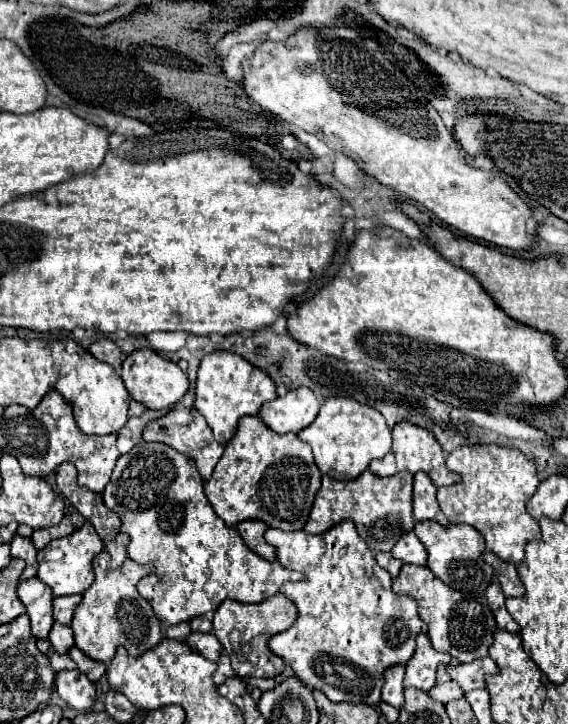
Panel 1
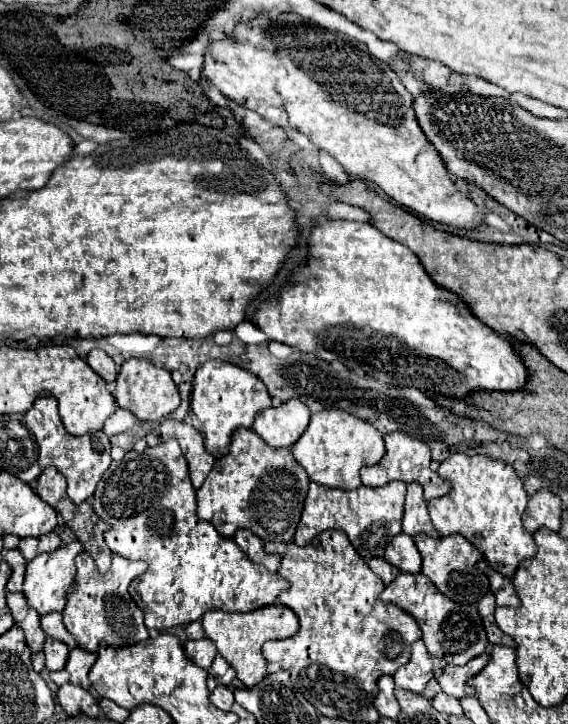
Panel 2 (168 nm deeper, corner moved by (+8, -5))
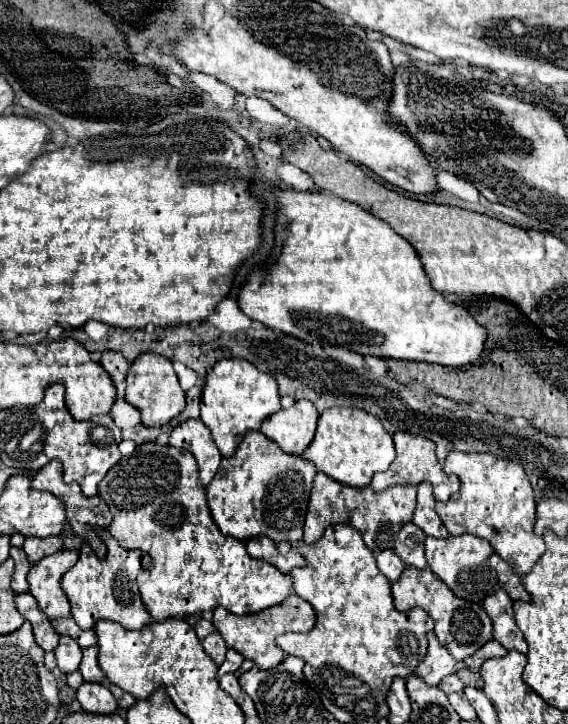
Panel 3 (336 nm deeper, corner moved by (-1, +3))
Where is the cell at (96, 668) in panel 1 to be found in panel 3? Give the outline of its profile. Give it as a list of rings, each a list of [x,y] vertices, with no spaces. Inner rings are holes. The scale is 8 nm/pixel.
[[[86,647],[82,649],[82,661],[78,671],[82,673],[84,681],[96,681],[96,683],[104,683],[104,673],[98,667],[98,647]]]

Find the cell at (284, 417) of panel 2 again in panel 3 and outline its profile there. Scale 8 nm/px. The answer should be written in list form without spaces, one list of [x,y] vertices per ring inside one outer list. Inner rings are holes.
[[[308,399],[296,401],[290,409],[280,409],[262,421],[260,431],[280,445],[280,449],[302,455],[314,439],[318,411]]]

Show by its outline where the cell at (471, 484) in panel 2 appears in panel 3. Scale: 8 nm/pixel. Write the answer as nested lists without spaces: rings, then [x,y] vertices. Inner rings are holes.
[[[448,453],[446,473],[460,477],[460,491],[446,503],[436,503],[444,527],[450,535],[472,533],[488,539],[494,551],[510,563],[518,575],[526,575],[544,553],[544,539],[534,533],[536,499],[530,479],[522,467],[490,453]]]

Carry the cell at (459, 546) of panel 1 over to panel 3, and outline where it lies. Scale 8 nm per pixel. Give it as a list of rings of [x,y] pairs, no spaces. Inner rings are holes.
[[[464,533],[458,537],[446,537],[446,539],[436,539],[436,537],[426,537],[426,559],[428,567],[454,591],[454,595],[482,603],[482,599],[496,587],[496,571],[492,569],[480,569],[486,559],[492,555],[492,545],[486,539],[480,539],[476,535]]]

